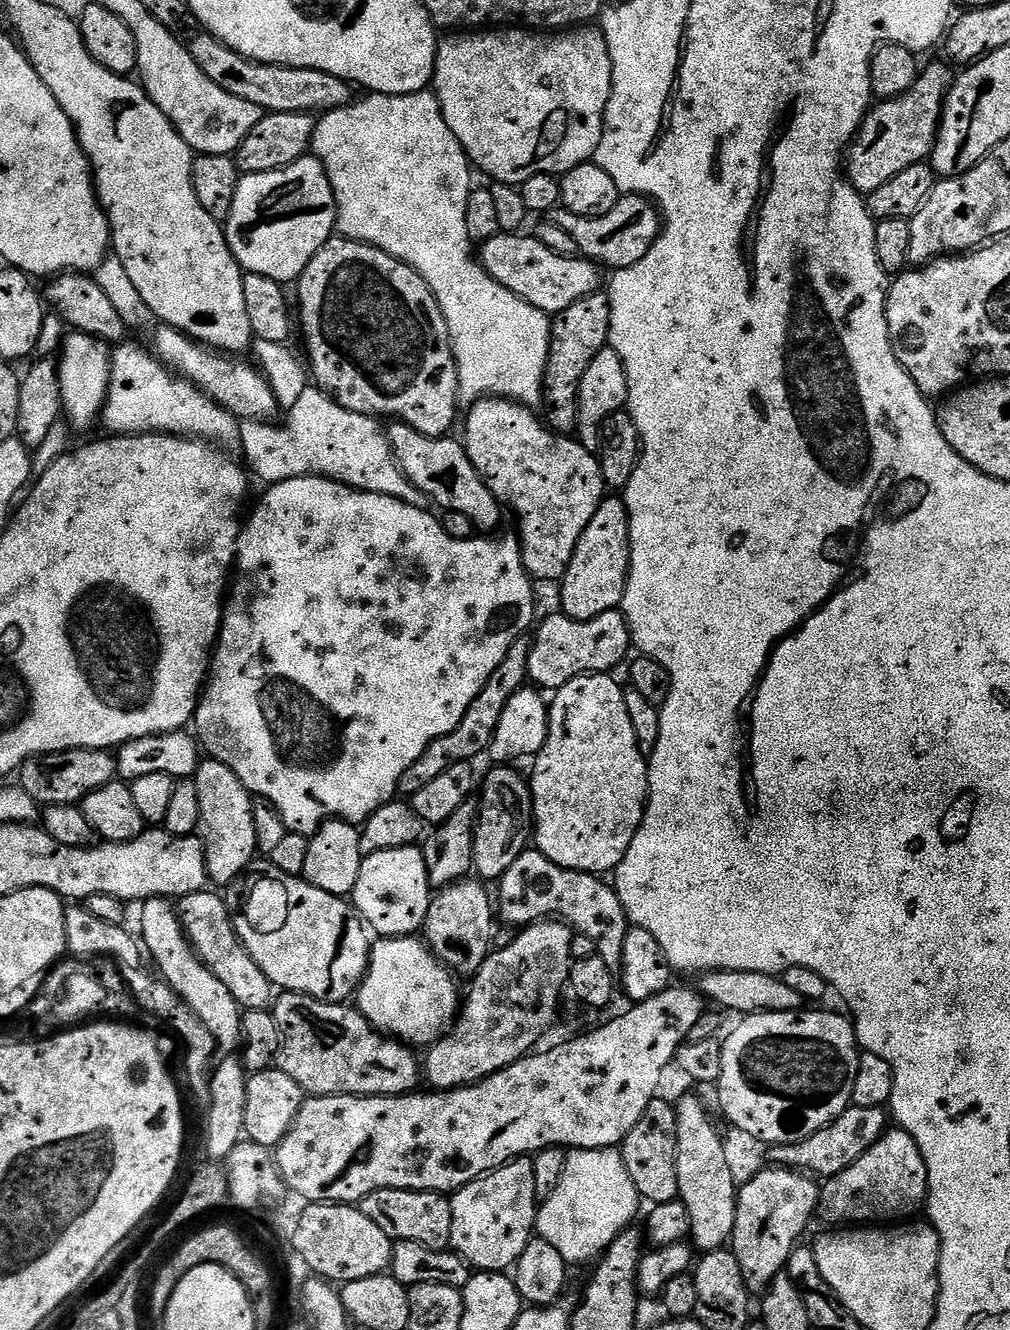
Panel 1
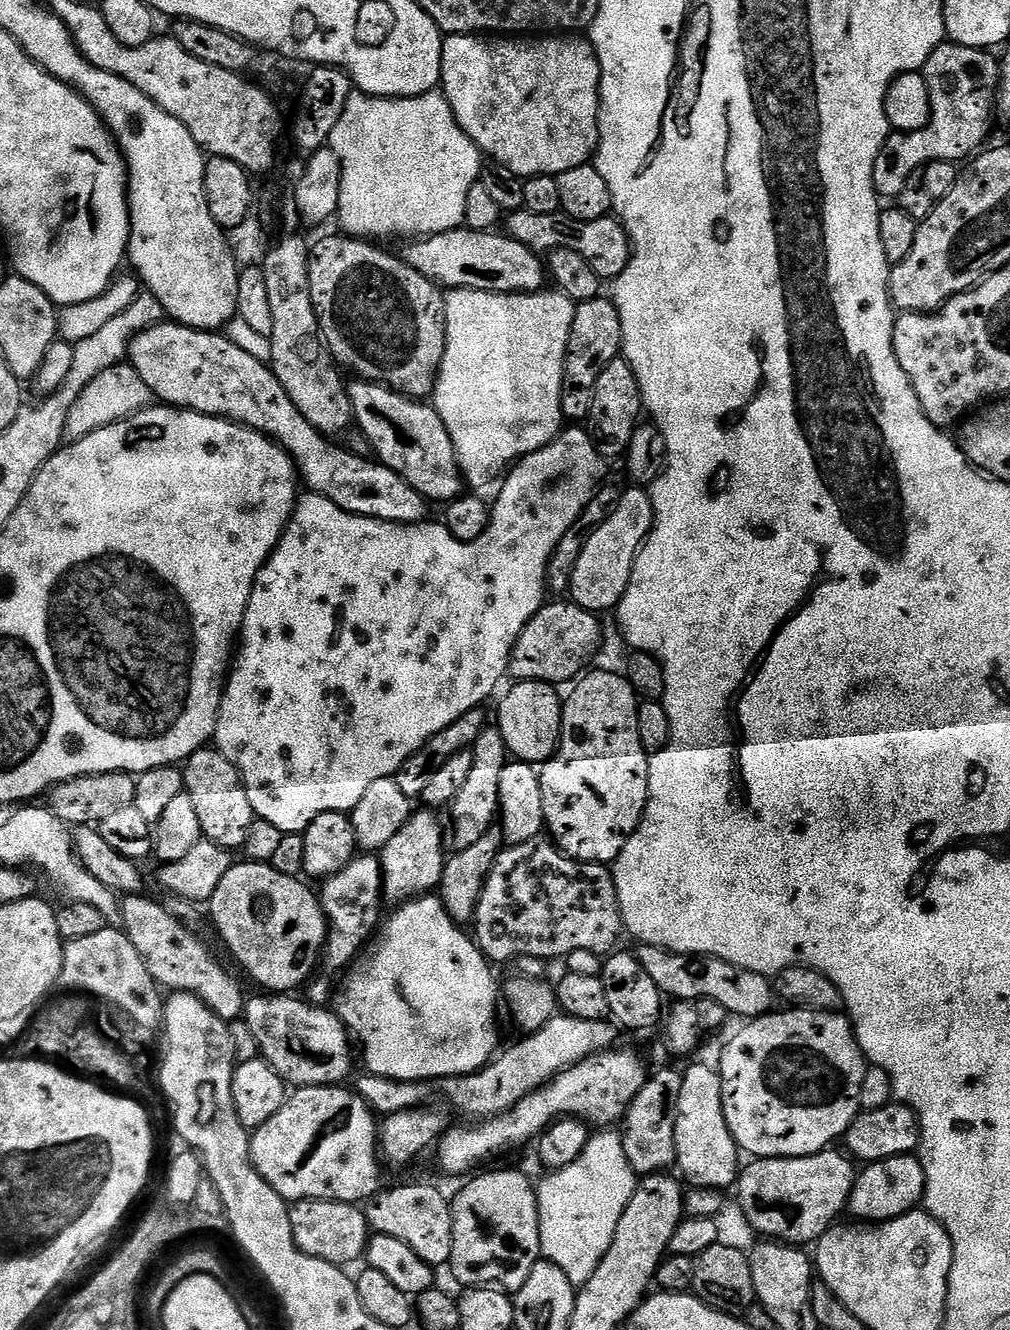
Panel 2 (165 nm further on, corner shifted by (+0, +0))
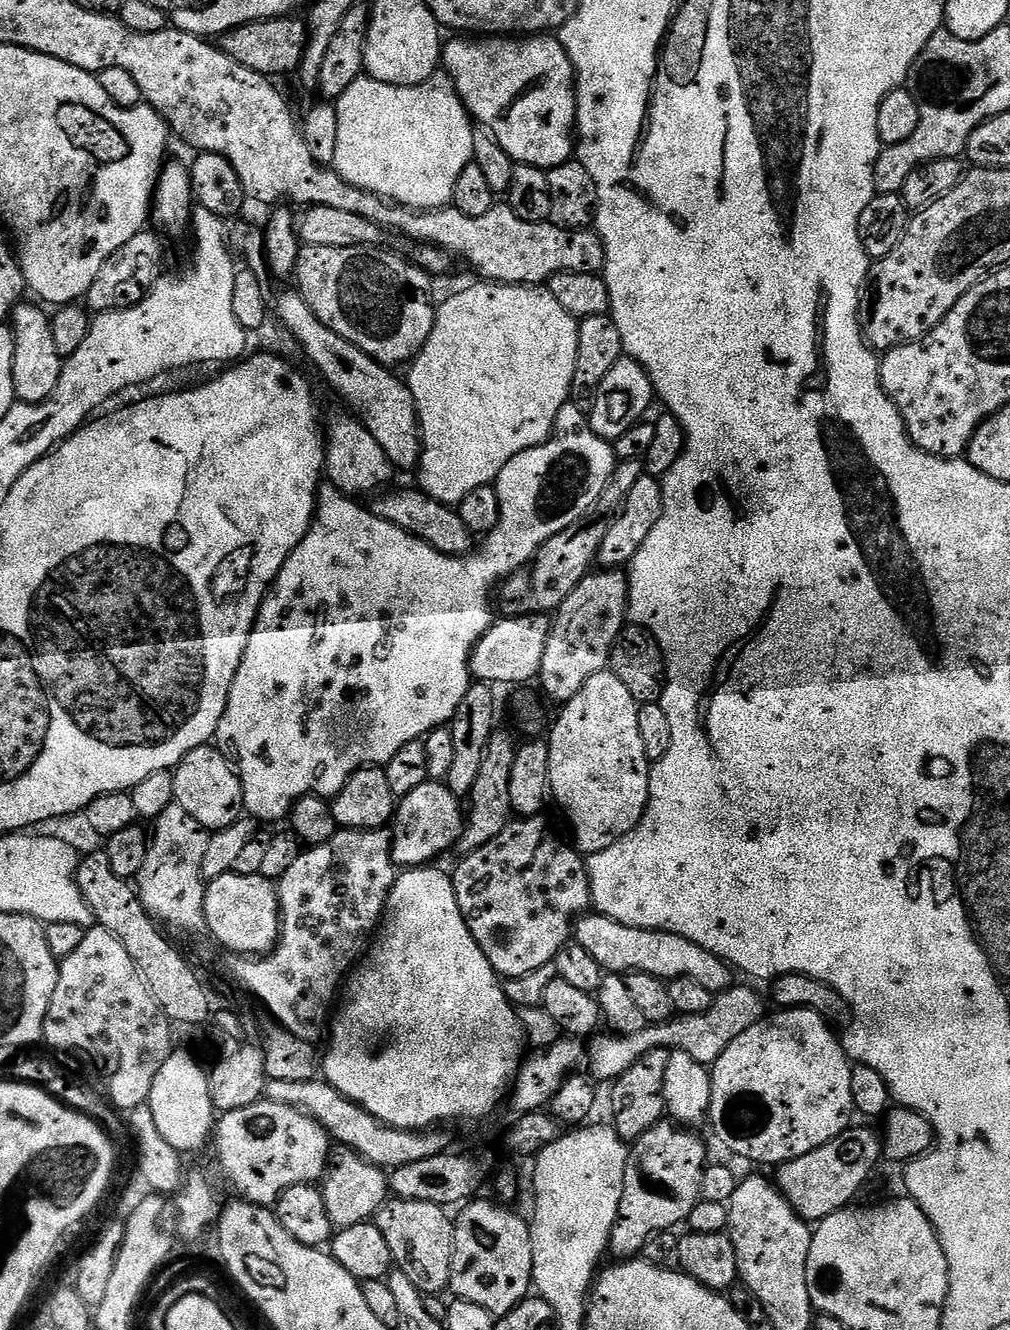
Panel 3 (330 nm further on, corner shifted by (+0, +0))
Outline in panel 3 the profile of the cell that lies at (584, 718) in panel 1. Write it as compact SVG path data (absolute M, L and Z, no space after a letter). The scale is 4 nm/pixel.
M611 670L594 674L574 698L563 705L556 725L546 736L548 753L550 754L550 796L560 803L566 819L572 823L571 835L574 844L581 853L601 852L614 842L618 842L627 832L633 832L648 808L648 773L650 761L646 758L646 750L642 750L642 738L638 734L638 710L640 705L618 682Z

